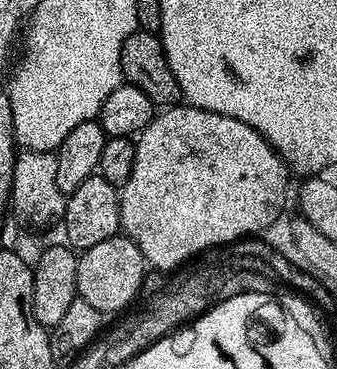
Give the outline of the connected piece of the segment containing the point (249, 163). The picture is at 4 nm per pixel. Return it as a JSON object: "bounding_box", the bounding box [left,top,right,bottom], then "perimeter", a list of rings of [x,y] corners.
{"bounding_box":[120,103,288,269],"perimeter":[[[179,103],[173,107],[163,108],[155,112],[154,117],[136,137],[136,163],[132,163],[132,175],[120,189],[120,215],[122,216],[121,232],[131,237],[140,247],[147,262],[158,269],[174,269],[181,261],[210,249],[213,245],[226,245],[237,237],[249,238],[261,234],[276,220],[287,207],[286,205],[286,173],[288,166],[281,156],[274,154],[273,144],[261,137],[248,123],[240,123],[240,119],[232,119],[228,115],[216,115],[212,111],[198,109],[189,103]]]}

